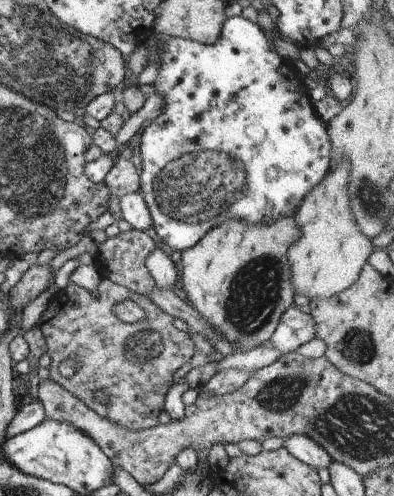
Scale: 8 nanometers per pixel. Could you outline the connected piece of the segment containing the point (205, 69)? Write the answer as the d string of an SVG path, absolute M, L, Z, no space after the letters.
M241 16L226 18L221 28L220 38L214 44L205 45L190 39L183 39L180 37L166 38L164 45L160 50L158 72L154 82L152 83L153 93L156 96L161 96L161 99L164 101L164 108L152 122L149 122L149 126L140 132L141 140L139 140L139 158L141 159L141 174L138 175L140 181L139 192L142 194L144 209L150 213L151 227L155 230L155 234L159 237L159 240L163 242L161 247L164 247L165 244L165 249L168 248L169 251L178 250L181 253L182 251L192 248L201 238L203 238L203 236L205 236L205 234L210 229L221 225L228 219L241 221L247 225L259 225L260 223L267 223L268 221L280 220L282 217L287 217L290 213L293 213L297 210L297 207L299 206L299 203L302 201L302 199L322 180L323 176L327 174L330 162L330 143L326 134L326 126L317 117L317 114L313 110L312 104L306 96L306 87L304 84L305 78L303 77L304 76L301 76L301 74L295 70L292 62L289 62L287 59L283 59L276 52L276 49L274 48L274 40L271 37L268 37L265 31L263 31L255 22L251 22L251 20L245 20L245 18L242 18Z

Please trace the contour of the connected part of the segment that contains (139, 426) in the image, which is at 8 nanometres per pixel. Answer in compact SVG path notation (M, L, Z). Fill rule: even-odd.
M103 277L93 292L79 288L72 283L54 292L36 325L42 329L47 343L46 354L51 359L47 368L49 379L67 390L99 417L106 417L125 429L139 431L159 424L158 415L164 408L164 399L172 384L173 373L194 355L191 337L175 329L172 326L173 321L171 316L165 315L145 296L133 293ZM123 300L134 301L139 305L145 313L145 321L134 324L119 321L113 314L113 308ZM65 358L75 363L75 373L71 378L64 378L57 370L59 363ZM93 390L100 390L109 396L109 404L102 405L96 402L91 393Z

